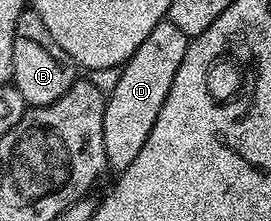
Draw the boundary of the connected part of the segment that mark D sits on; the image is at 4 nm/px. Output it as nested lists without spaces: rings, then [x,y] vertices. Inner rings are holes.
[[[165,19],[149,30],[145,42],[141,42],[127,63],[122,65],[117,84],[105,96],[103,137],[107,163],[112,169],[127,168],[129,162],[137,158],[141,146],[145,146],[145,138],[149,138],[149,130],[153,130],[153,122],[157,122],[161,106],[165,106],[169,86],[173,86],[173,74],[177,74],[177,66],[181,66],[181,58],[185,58],[188,43],[189,37],[181,34],[171,20]]]

